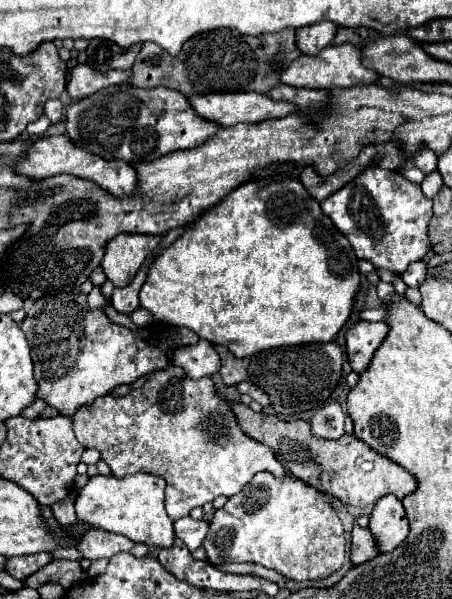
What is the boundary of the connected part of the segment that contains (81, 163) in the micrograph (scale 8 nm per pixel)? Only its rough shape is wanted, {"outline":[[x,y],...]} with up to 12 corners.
{"outline":[[69,136],[33,142],[17,172],[35,180],[59,174],[93,180],[131,196],[137,172],[125,160],[101,160]]}

